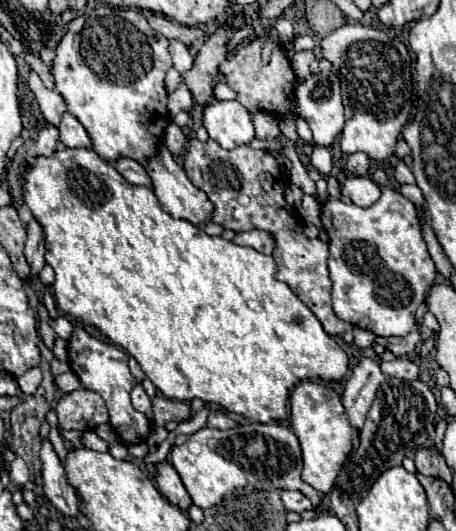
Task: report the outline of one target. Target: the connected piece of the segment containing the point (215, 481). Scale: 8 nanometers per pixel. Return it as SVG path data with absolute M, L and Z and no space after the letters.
M245 424L233 430L213 430L213 428L201 428L199 432L191 434L189 440L181 446L171 448L171 464L177 470L179 478L183 480L189 496L193 498L193 504L199 508L211 508L219 504L221 500L227 500L235 494L249 494L255 490L299 490L303 492L315 510L321 510L321 494L311 488L307 482L301 480L301 450L299 440L291 432L289 426L281 424Z

